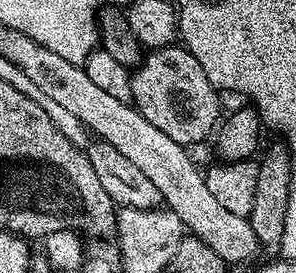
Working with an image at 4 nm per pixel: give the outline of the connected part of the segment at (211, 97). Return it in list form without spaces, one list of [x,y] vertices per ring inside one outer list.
[[[183,46],[151,49],[131,73],[131,103],[162,134],[185,146],[200,144],[213,135],[220,116],[221,93],[198,66],[198,58]]]

